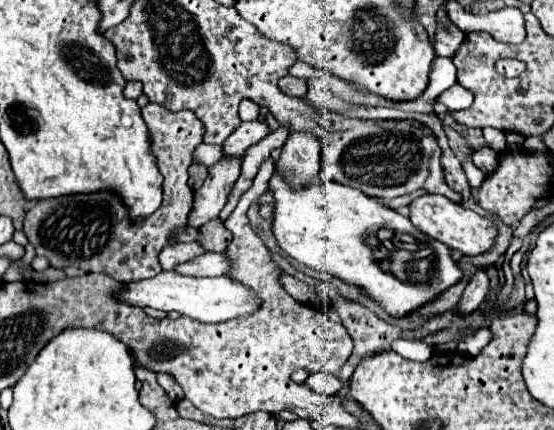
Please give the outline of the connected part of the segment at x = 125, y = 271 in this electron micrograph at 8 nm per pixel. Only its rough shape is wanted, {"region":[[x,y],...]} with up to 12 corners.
{"region":[[144,106],[164,202],[142,222],[112,192],[40,200],[24,234],[52,268],[118,282],[162,272],[192,210],[194,112]]}

